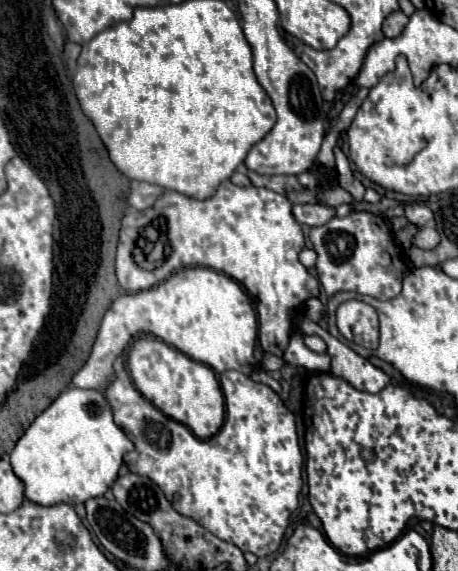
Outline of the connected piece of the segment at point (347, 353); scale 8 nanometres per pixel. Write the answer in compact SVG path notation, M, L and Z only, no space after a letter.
M305 317L301 324L301 332L304 335L318 335L323 338L327 344L327 353L331 357L331 373L345 379L359 391L379 393L389 383L389 377L381 369L373 367L367 359L363 359L353 349L337 341L337 338L318 323Z

